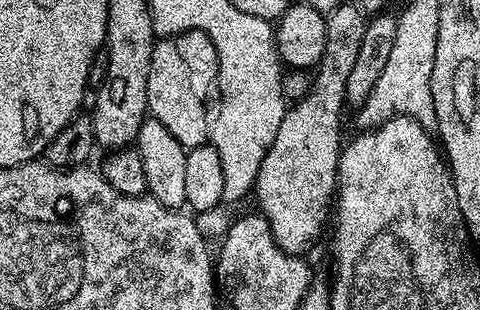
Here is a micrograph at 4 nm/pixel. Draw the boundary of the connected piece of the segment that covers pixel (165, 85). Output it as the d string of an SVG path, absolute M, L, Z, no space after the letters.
M199 29L174 34L155 42L148 73L148 103L147 110L158 122L178 139L187 149L205 144L212 135L215 119L219 118L221 108L221 93L218 83L219 61L212 41Z

